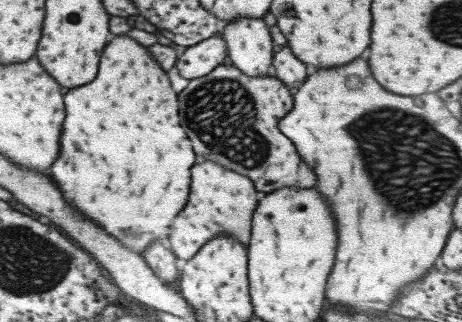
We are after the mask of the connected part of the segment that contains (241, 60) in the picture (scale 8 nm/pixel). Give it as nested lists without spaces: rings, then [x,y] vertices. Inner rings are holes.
[[[237,17],[221,31],[227,63],[248,77],[272,74],[270,62],[276,47],[263,19]]]

